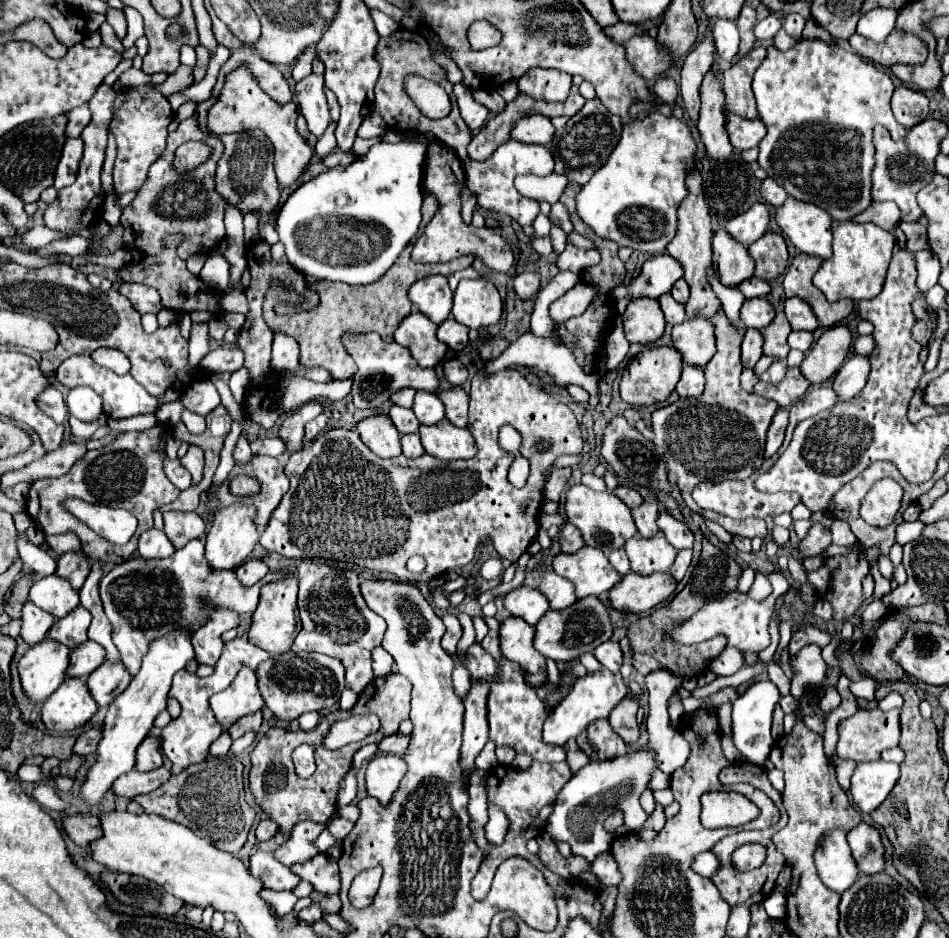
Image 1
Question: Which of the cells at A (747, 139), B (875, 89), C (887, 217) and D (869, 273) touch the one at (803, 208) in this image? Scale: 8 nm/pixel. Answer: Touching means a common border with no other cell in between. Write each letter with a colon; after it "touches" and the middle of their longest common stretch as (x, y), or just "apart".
A: apart
B: touches (814, 203)
C: apart
D: touches (832, 244)

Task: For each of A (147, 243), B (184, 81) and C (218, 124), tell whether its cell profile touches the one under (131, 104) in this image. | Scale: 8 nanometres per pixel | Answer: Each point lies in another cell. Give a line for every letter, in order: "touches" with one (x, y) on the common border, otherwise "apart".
A: touches (154, 161)
B: touches (159, 91)
C: apart

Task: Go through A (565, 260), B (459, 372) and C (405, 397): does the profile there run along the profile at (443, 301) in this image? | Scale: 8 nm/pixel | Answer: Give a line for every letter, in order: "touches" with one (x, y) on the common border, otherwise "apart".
A: apart
B: apart
C: apart

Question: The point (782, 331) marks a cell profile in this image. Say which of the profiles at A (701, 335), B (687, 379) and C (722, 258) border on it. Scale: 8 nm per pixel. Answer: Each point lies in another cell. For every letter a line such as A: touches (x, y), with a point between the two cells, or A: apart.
A: apart
B: apart
C: apart

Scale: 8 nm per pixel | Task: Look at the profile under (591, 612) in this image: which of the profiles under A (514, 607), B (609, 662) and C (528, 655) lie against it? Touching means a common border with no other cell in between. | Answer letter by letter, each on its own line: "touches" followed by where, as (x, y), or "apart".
A: touches (541, 617)
B: touches (601, 643)
C: touches (534, 647)

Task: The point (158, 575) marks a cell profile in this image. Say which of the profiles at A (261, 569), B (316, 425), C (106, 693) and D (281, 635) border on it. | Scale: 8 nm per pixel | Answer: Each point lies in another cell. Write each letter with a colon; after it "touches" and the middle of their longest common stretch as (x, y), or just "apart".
A: touches (249, 586)
B: apart
C: touches (126, 669)
D: touches (264, 585)

